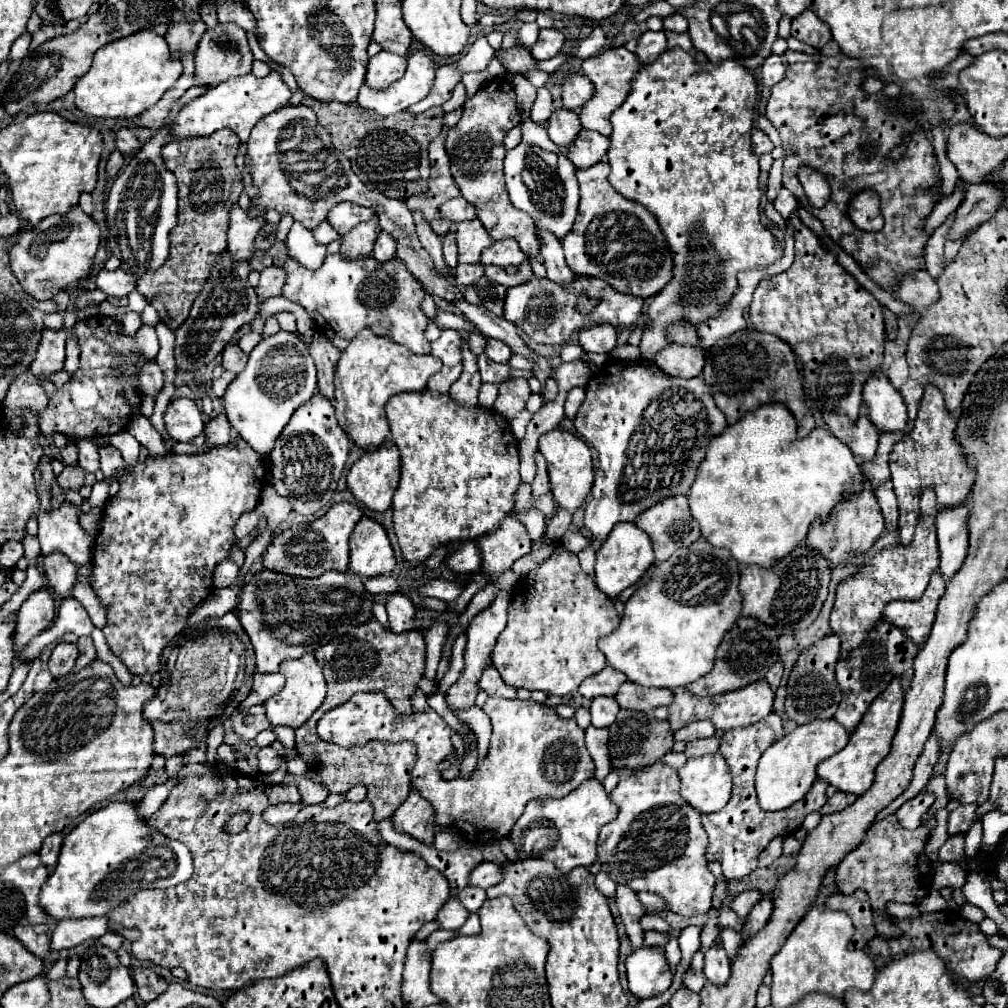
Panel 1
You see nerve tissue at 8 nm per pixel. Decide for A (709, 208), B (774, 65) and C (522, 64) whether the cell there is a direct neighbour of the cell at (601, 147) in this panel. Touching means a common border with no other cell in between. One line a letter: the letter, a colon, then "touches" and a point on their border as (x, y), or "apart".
A: touches (608, 147)
B: apart
C: apart

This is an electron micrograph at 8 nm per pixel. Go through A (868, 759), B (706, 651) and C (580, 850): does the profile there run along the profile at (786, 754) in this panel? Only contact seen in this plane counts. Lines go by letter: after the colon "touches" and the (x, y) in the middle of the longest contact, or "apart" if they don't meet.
A: touches (830, 757)
B: apart
C: apart

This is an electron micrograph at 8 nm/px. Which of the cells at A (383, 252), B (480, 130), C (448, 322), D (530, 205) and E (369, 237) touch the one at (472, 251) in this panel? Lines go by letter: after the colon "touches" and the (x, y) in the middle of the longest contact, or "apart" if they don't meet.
A: apart
B: touches (485, 229)
C: apart
D: apart
E: apart

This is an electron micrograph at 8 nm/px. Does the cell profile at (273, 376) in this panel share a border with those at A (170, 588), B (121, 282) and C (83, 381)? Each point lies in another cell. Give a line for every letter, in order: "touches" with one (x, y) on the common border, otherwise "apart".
A: touches (251, 446)
B: apart
C: apart

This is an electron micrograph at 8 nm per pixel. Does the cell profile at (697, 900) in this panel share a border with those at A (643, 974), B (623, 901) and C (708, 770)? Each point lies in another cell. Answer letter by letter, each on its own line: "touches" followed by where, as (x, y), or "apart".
A: apart
B: touches (627, 887)
C: touches (682, 796)

